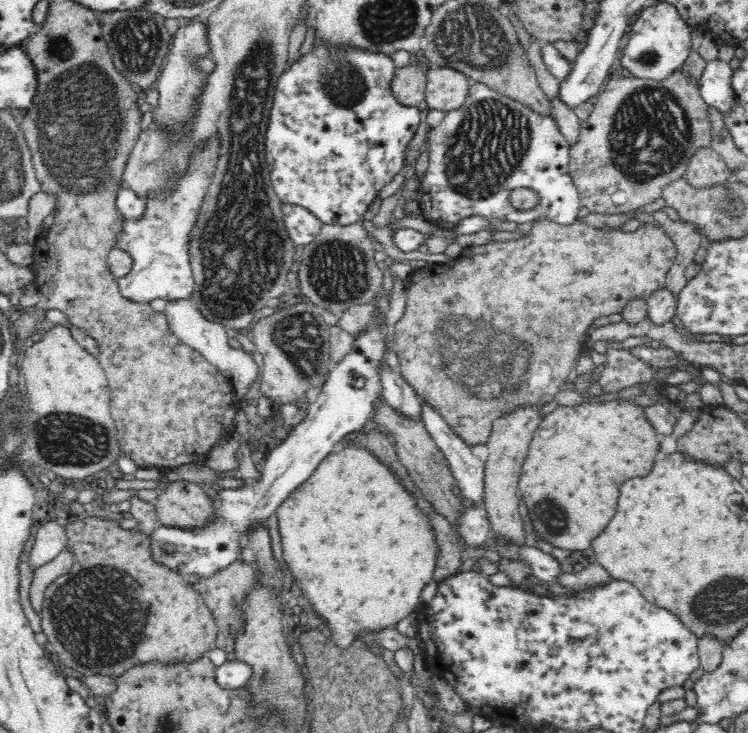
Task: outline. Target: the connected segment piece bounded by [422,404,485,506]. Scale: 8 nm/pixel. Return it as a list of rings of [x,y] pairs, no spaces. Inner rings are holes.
[[[422,404],[424,425],[432,440],[442,449],[449,462],[452,474],[457,480],[460,496],[480,506],[483,490],[483,470],[485,462],[478,459],[468,446],[438,413]]]

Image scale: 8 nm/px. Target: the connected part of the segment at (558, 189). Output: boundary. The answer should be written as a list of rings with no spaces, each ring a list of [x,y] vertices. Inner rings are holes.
[[[477,82],[469,87],[468,96],[460,108],[448,111],[438,126],[428,128],[426,143],[429,166],[422,178],[418,199],[424,217],[432,226],[440,226],[440,222],[457,226],[470,216],[516,224],[534,222],[540,218],[562,225],[579,220],[580,197],[567,171],[570,144],[560,131],[556,118],[549,112],[542,115],[529,104],[504,96],[488,85]],[[514,188],[536,190],[542,198],[540,204],[530,212],[514,210],[508,204],[508,190]]]

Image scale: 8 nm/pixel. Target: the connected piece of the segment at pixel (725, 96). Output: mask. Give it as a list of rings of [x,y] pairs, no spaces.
[[[718,57],[703,64],[702,72],[694,81],[699,95],[710,108],[720,112],[726,112],[731,108],[729,78],[732,71],[729,63]]]

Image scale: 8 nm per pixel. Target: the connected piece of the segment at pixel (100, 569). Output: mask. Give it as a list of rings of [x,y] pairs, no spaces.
[[[88,520],[84,522],[72,521],[65,527],[67,541],[65,548],[73,556],[73,565],[71,569],[55,578],[44,591],[44,602],[42,605],[41,617],[42,633],[47,638],[47,648],[55,655],[55,661],[63,666],[72,668],[75,672],[80,672],[84,676],[91,674],[104,674],[120,676],[136,663],[145,663],[150,659],[160,659],[161,661],[193,661],[200,658],[215,644],[215,639],[219,634],[219,626],[216,623],[216,617],[208,603],[202,597],[202,593],[196,585],[190,584],[188,576],[184,576],[178,569],[173,569],[165,565],[153,555],[151,535],[144,531],[135,529],[126,530],[118,522],[98,522],[98,520]]]

